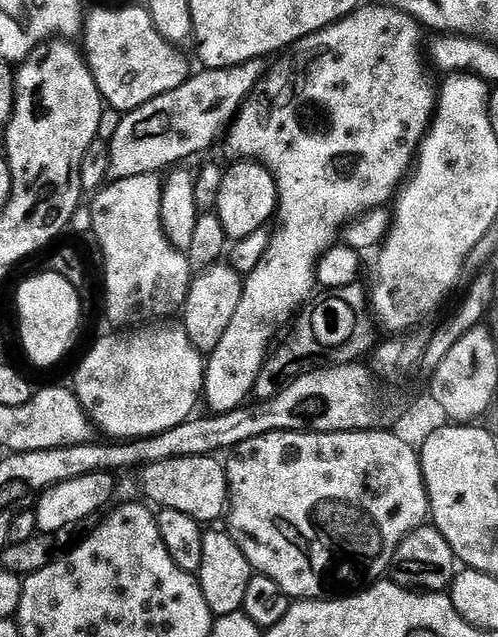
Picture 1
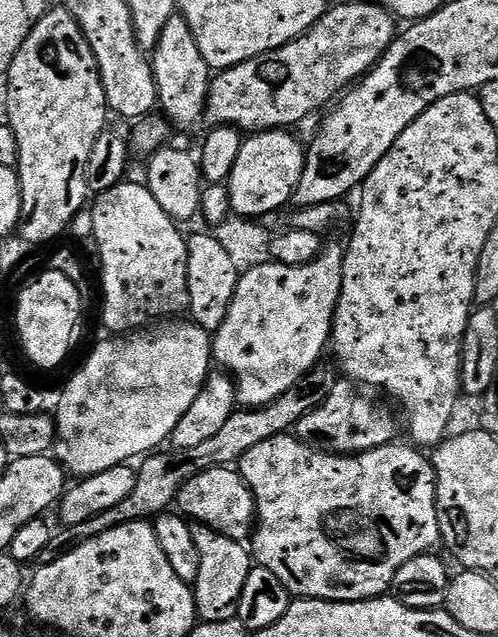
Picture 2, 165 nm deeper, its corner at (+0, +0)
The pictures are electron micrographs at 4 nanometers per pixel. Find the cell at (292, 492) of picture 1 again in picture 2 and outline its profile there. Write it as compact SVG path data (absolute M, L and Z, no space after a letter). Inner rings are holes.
M285 434L270 438L254 450L248 450L240 459L238 471L240 477L247 482L252 496L256 499L256 526L254 535L250 540L250 551L255 563L259 567L270 570L286 586L293 597L305 600L334 600L347 602L350 600L374 600L378 596L385 595L391 589L394 576L406 562L419 556L427 556L433 551L435 544L441 543L440 523L438 522L438 510L436 509L436 472L432 468L432 461L421 449L405 442L388 443L371 449L368 452L356 455L332 455L329 452L322 452L305 444L295 435Z

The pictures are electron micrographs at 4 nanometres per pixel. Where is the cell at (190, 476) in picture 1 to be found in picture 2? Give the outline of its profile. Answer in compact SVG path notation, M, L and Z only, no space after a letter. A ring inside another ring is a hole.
M235 467L211 468L186 482L176 495L179 511L189 521L205 524L226 538L244 542L253 535L256 526L256 499Z

